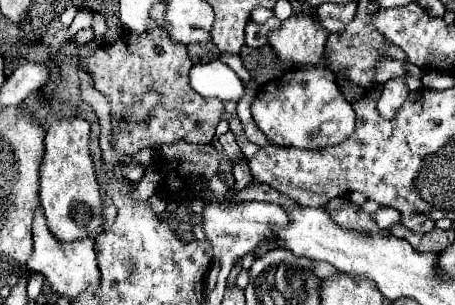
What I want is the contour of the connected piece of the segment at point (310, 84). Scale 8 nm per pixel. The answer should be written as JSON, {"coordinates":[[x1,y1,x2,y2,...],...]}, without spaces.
{"coordinates":[[324,66,294,68,282,78,268,82,256,94,252,116,266,138,276,146,318,150,346,140,354,132,354,110,344,100,334,82,334,74]]}

